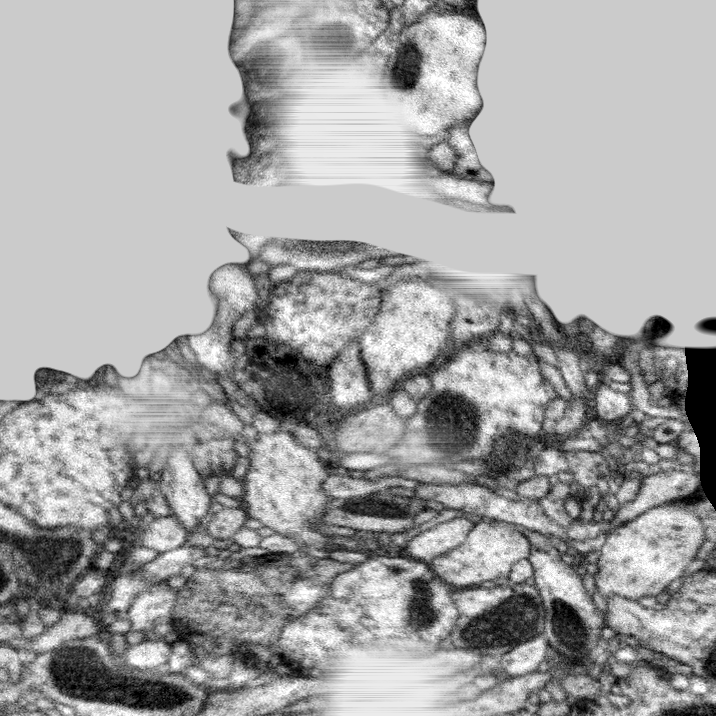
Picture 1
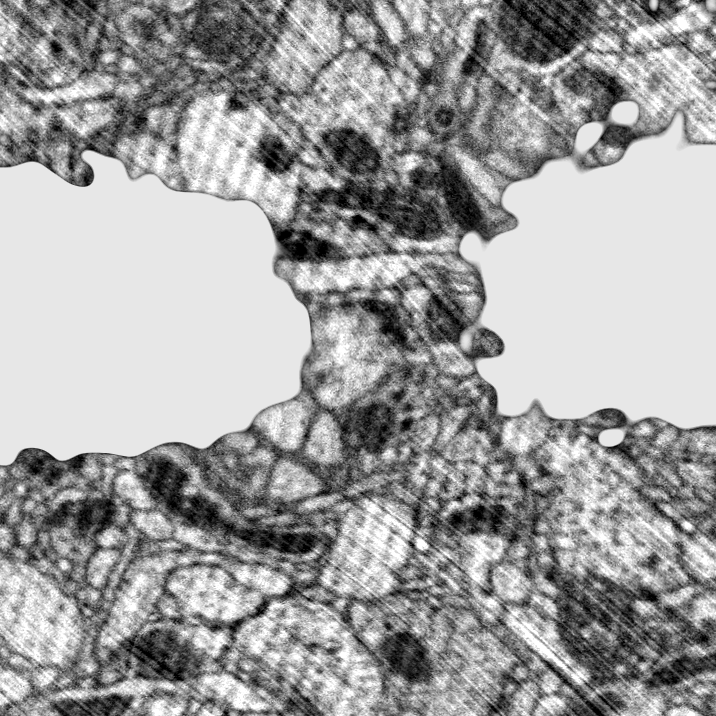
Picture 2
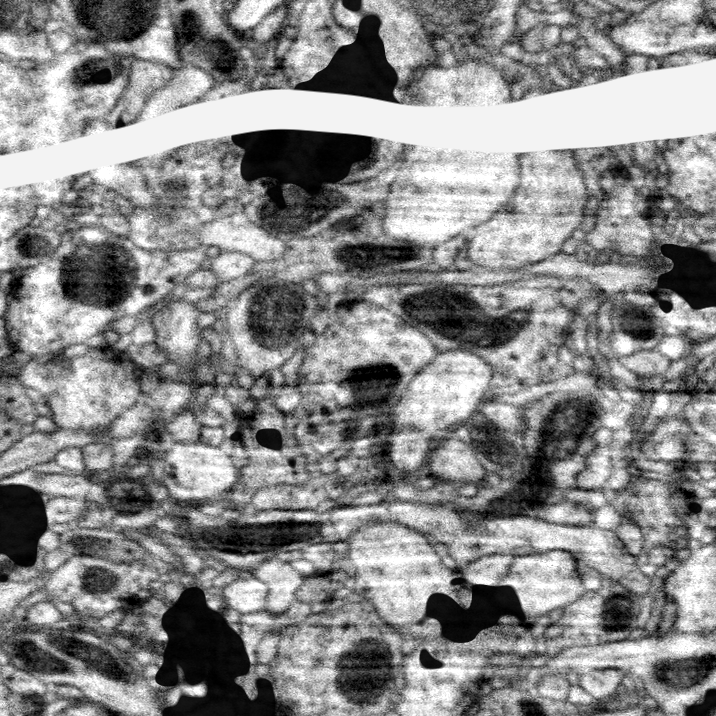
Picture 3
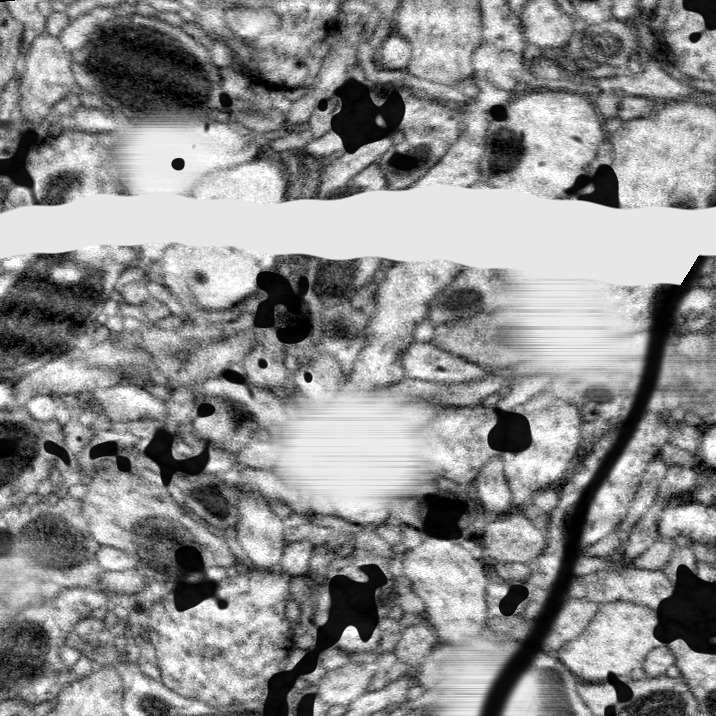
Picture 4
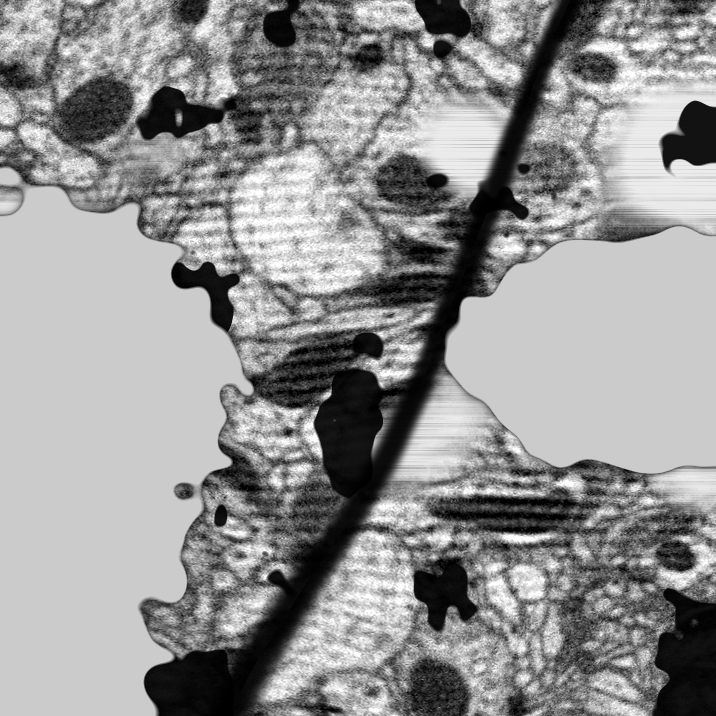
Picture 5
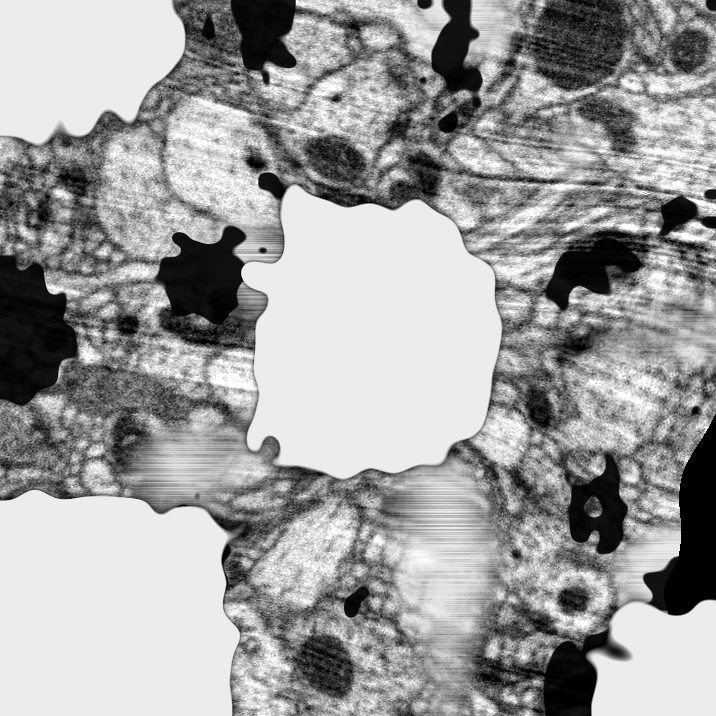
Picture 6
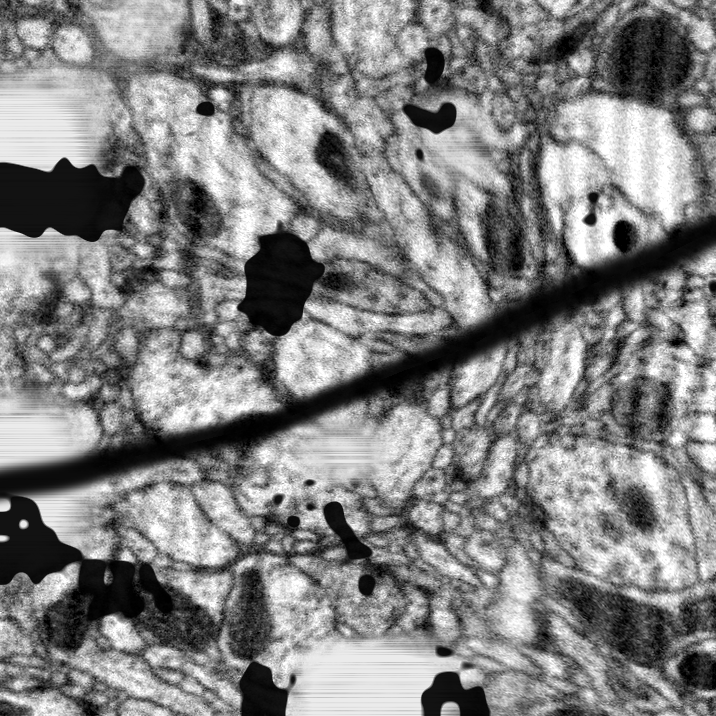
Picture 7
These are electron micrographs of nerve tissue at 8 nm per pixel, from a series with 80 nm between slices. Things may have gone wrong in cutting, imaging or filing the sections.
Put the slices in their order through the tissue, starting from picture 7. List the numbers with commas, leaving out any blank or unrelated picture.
7, 4, 1, 2, 6, 3, 5

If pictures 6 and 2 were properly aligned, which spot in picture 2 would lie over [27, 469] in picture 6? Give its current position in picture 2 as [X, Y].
[67, 483]

